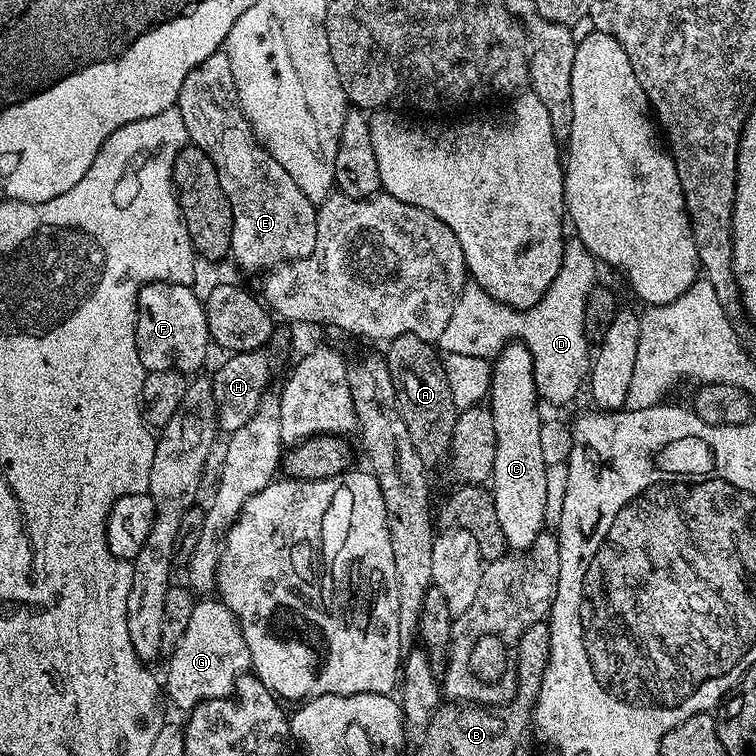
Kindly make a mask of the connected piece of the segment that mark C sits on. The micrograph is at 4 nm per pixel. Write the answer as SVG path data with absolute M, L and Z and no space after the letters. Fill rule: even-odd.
M509 342L491 361L491 366L490 407L496 449L490 491L505 545L512 550L523 550L529 548L534 538L546 528L546 474L550 466L542 458L540 449L542 401L534 382L532 355L523 342Z

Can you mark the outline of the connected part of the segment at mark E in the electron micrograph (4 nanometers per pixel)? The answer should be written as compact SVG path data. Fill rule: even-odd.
M221 50L210 54L210 58L206 58L206 62L198 62L198 66L194 66L194 70L190 70L190 74L186 74L186 82L182 82L180 91L179 108L178 119L186 126L189 141L198 145L206 154L206 158L210 158L210 162L214 162L214 170L218 170L218 182L222 182L222 190L226 190L226 198L230 198L230 210L234 214L231 259L236 259L238 267L245 268L248 272L260 272L259 274L267 273L280 264L287 264L290 260L305 260L314 250L314 238L318 238L317 205L312 204L310 198L306 198L306 194L302 194L302 190L298 190L298 182L294 182L294 178L290 178L290 174L286 174L286 170L282 170L282 166L278 166L278 162L274 162L274 158L260 145L260 140L252 132L250 122L240 108L240 99L234 86L234 70L230 70L230 58L227 51Z

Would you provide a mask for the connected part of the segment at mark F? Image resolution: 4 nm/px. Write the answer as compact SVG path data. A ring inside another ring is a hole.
M163 280L153 284L144 284L136 299L136 345L138 346L138 358L142 362L145 373L161 372L175 368L177 372L185 374L199 373L204 359L210 349L210 337L208 335L208 323L204 313L204 301L198 295L192 293L193 289L186 284L171 284Z

